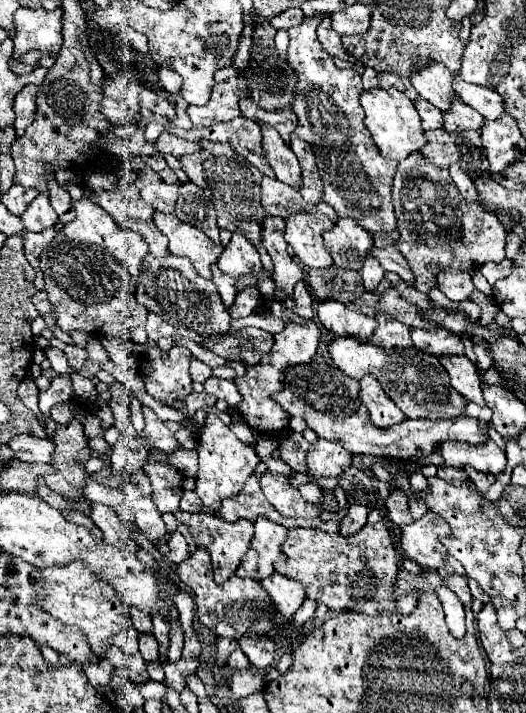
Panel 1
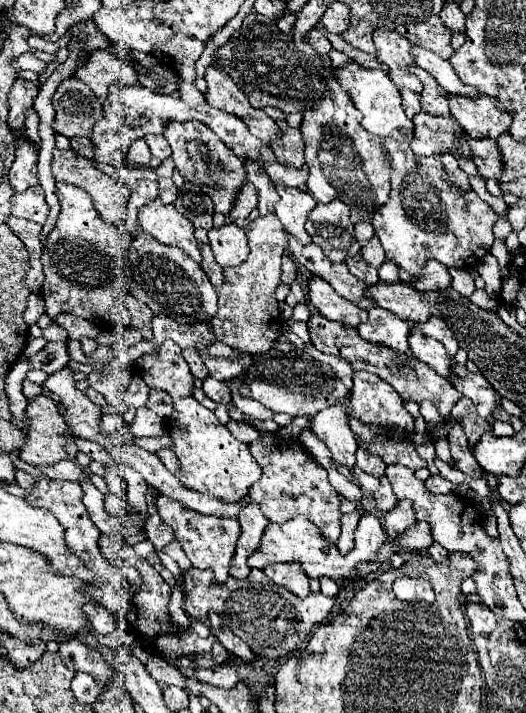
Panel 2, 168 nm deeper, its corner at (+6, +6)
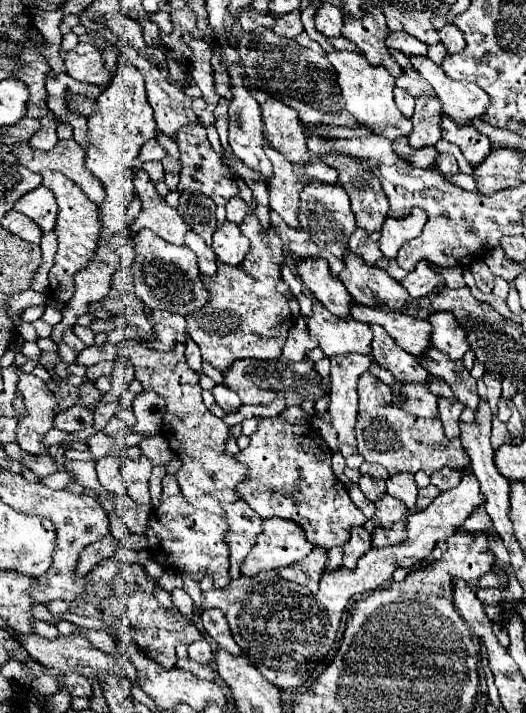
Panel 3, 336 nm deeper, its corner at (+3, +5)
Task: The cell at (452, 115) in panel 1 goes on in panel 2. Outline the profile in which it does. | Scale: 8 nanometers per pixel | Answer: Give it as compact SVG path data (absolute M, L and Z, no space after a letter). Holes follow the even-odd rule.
M412 67L412 73L418 75L418 79L424 85L424 91L420 93L422 97L422 111L426 113L434 113L436 117L450 117L450 107L446 105L446 91L434 81L434 77L430 77L424 69L420 67Z

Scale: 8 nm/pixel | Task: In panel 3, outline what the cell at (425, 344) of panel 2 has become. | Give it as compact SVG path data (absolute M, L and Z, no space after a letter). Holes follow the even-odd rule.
M353 304L351 306L351 318L359 320L363 324L379 324L387 330L387 334L399 342L399 346L413 354L415 358L421 358L421 354L427 350L425 346L429 346L429 334L431 334L431 326L427 320L409 316L409 314L401 314L401 312L393 312L389 308L369 308L363 304Z

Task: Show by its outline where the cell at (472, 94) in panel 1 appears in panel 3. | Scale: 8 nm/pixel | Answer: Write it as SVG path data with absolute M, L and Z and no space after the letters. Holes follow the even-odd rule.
M389 30L387 32L387 38L385 38L385 44L391 46L391 48L397 48L401 50L403 54L425 54L427 52L427 44L423 44L421 40L417 40L415 36L407 34L407 32L393 32Z

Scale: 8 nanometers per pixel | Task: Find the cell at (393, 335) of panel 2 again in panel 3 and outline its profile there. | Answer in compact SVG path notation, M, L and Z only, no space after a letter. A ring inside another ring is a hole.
M371 326L373 330L373 342L371 342L371 354L373 360L389 370L399 382L415 382L415 384L425 384L429 374L427 370L407 354L403 348L397 346L397 342L381 328L381 326Z

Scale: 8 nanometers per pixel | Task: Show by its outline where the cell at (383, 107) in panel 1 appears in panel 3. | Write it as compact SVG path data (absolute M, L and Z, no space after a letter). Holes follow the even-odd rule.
M333 50L325 58L335 68L337 84L339 84L341 94L345 98L347 110L355 116L357 122L361 122L371 132L385 136L389 140L411 134L411 120L407 120L395 106L395 100L393 100L395 78L387 70L371 66L359 52L351 52L351 50Z

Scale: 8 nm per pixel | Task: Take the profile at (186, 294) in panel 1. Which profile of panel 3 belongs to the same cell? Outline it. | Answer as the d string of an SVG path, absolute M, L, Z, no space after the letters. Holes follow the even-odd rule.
M151 230L137 232L135 260L131 270L135 278L135 292L149 308L159 308L185 316L193 310L199 310L209 300L209 294L199 280L195 254L187 246L173 246L169 242L161 242L161 238L157 238L157 234L153 234Z

